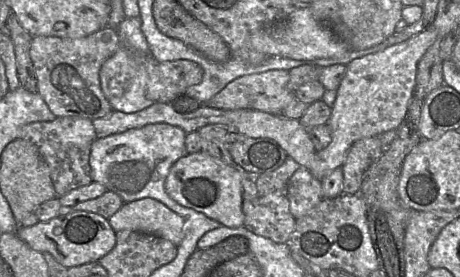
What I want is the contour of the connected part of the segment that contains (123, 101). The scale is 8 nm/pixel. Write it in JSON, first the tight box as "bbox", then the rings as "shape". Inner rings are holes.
{"bbox":[100,17,154,113],"shape":[[[126,17],[117,28],[120,47],[100,69],[102,91],[115,111],[134,113],[143,110],[154,102],[146,97],[147,70],[143,59],[149,57],[150,50],[141,29],[141,18]]]}

